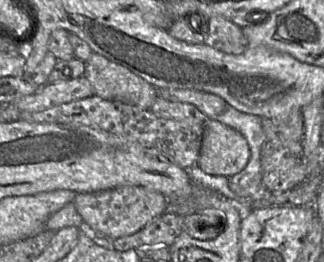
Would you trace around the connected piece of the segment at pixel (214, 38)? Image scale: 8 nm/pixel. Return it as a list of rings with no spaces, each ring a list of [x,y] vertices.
[[[221,16],[207,18],[207,22],[208,34],[204,44],[235,55],[242,54],[248,47],[242,27]]]

